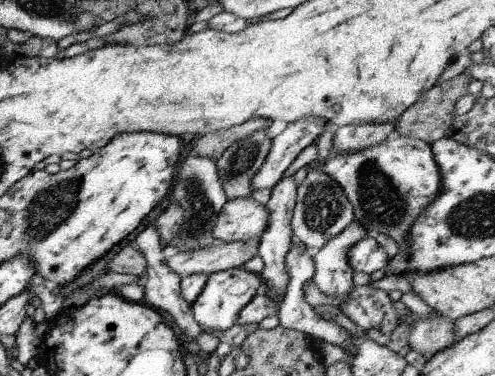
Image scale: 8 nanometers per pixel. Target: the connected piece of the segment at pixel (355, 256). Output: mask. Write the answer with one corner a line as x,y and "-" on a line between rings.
365,236
358,240
348,252
348,261
353,271
371,274
387,264
387,255
373,237

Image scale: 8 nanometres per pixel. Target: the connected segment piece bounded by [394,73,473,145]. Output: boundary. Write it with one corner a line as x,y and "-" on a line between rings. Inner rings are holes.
460,73
456,76
440,83
435,83
431,88
418,96
418,99
409,105
398,116
394,129
402,137
411,137
422,140
430,145
437,139
450,136
450,126
452,123
455,101
459,96
467,93
467,84
473,80
467,73

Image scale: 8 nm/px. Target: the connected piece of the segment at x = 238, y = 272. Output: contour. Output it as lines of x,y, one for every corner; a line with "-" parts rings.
243,267
225,269
207,276
203,288
190,304
193,318
201,330
204,326
225,331
235,329
237,313
261,290
259,277
259,273
247,271

